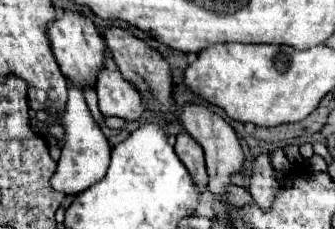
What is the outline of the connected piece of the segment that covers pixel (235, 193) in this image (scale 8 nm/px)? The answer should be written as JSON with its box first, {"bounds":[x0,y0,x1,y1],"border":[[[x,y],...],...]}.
{"bounds":[226,184,253,206],"border":[[[234,184],[228,187],[228,193],[226,193],[228,202],[233,206],[243,206],[253,201],[251,194],[243,187],[236,186]]]}

